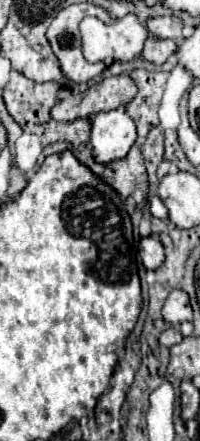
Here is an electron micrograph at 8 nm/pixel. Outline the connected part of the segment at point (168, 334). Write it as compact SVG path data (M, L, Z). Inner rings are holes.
M168 328L168 330L164 330L164 332L160 334L158 342L160 342L162 346L168 346L168 348L170 348L170 346L182 342L182 334L180 334L178 328Z

